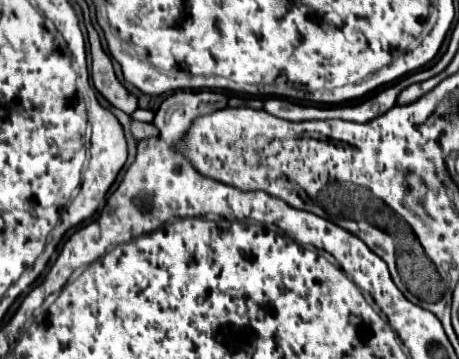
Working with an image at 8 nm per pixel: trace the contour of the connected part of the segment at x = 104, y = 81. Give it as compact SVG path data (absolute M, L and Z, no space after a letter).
M90 20L86 22L88 28L88 40L90 40L90 56L92 56L92 82L96 86L96 90L118 110L132 114L138 108L138 98L128 92L114 74L112 68L112 60L106 56L106 52L100 46L100 38L98 32L92 28Z

